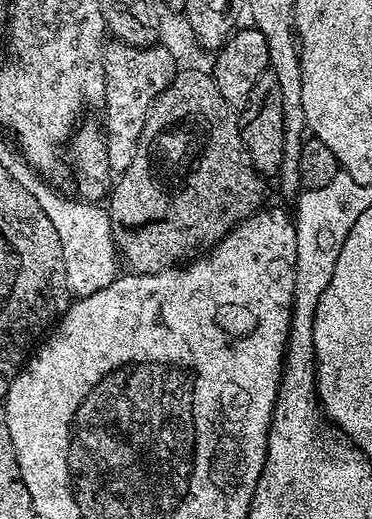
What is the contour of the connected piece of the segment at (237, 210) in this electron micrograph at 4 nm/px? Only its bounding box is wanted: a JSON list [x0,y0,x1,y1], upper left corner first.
[108,69,266,274]

